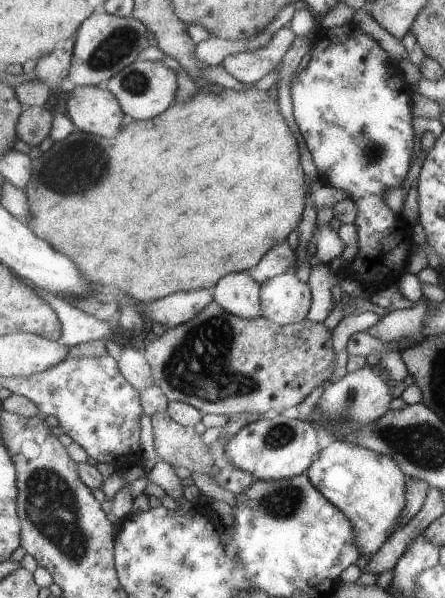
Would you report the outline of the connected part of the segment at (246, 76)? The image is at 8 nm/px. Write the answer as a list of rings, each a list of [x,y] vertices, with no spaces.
[[[285,25],[259,51],[253,51],[253,53],[237,52],[227,55],[220,65],[236,80],[253,86],[259,79],[263,79],[265,75],[269,75],[271,71],[275,71],[279,67],[279,63],[283,61],[287,51],[293,47],[295,37],[297,37],[295,31],[289,25]]]

